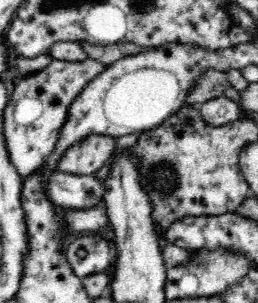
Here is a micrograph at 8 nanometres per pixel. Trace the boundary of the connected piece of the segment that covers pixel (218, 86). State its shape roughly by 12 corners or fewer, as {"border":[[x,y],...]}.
{"border":[[209,69],[190,90],[186,104],[225,97],[226,71]]}

